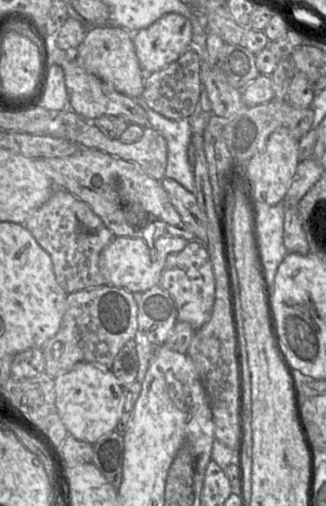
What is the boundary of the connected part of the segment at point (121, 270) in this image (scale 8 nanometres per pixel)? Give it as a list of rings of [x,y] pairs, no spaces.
[[[171,235],[158,238],[115,236],[101,252],[99,268],[107,286],[122,288],[131,293],[144,293],[159,285],[166,257],[183,250],[187,243],[184,238]]]

